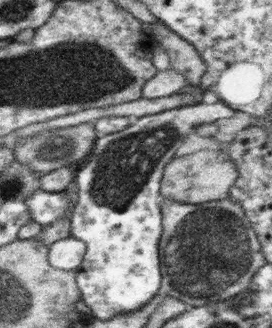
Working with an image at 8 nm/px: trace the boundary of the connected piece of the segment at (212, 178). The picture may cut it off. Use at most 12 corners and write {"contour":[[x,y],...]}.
{"contour":[[203,149],[165,167],[162,199],[229,199],[237,165]]}

